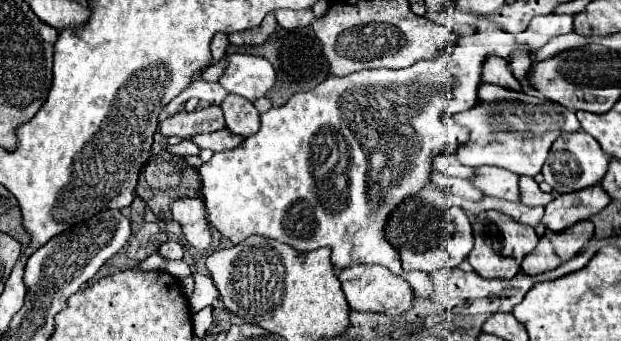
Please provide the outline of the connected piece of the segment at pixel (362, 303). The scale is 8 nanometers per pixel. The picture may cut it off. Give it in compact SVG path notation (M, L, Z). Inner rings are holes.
M352 265L348 269L342 269L338 273L338 279L342 283L342 291L350 303L352 311L360 311L360 313L382 313L388 317L394 315L402 315L412 307L414 301L414 291L410 287L408 281L404 281L402 277L396 277L394 273L390 273L388 269L380 267L380 265Z

